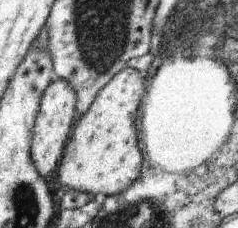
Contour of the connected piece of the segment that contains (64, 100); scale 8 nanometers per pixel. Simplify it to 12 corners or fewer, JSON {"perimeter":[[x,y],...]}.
{"perimeter":[[53,80],[40,99],[30,156],[57,169],[76,121],[75,90]]}

